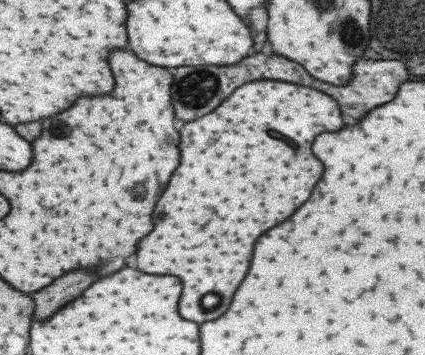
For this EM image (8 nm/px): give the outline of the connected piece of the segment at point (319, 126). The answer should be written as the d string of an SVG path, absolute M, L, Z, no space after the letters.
M255 80L235 88L215 110L181 126L179 166L171 172L153 208L153 230L137 244L135 268L147 274L171 274L181 280L183 290L177 312L183 320L205 322L221 316L249 268L255 238L291 216L319 180L323 168L309 150L311 140L319 132L335 132L341 126L335 100L323 92L277 80Z

